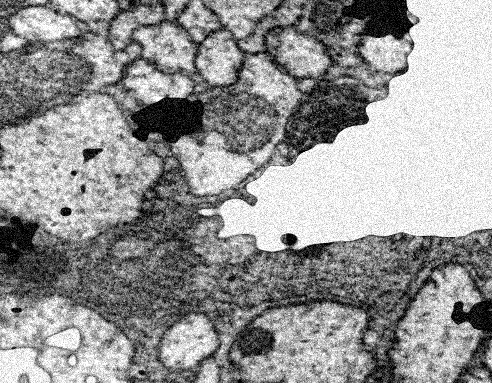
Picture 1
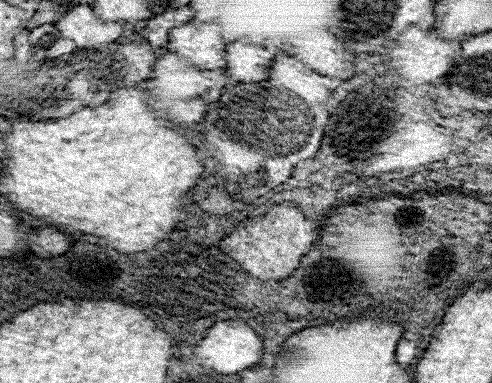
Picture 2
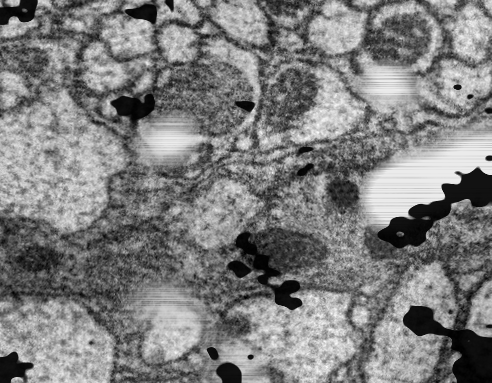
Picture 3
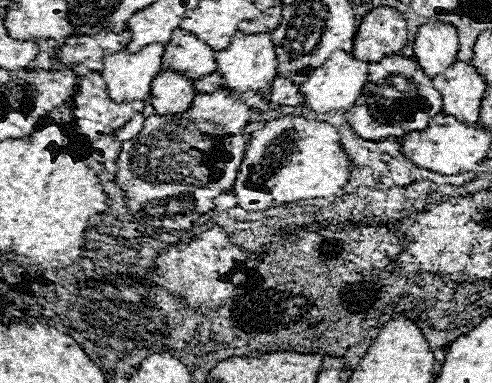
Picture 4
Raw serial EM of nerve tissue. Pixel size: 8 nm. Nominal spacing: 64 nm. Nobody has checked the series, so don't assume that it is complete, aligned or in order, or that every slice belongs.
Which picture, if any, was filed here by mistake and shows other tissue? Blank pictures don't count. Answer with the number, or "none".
none

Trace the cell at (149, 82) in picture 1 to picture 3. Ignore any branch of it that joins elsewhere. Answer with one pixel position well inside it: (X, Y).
(100, 73)

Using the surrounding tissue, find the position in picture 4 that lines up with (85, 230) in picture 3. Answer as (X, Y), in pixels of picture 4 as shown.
(65, 266)

